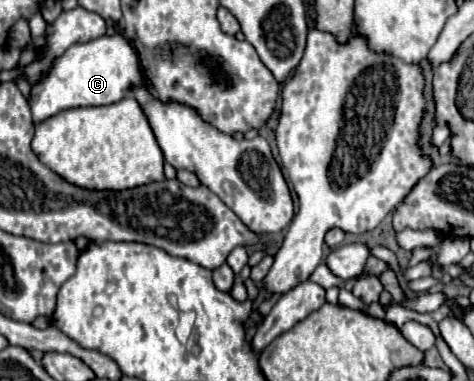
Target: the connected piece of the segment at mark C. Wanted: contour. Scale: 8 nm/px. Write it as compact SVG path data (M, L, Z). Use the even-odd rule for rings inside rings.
M120 33L112 37L104 35L86 43L76 43L62 57L58 57L50 75L46 75L46 79L38 83L38 87L32 87L32 99L28 101L28 105L32 109L34 123L40 123L64 109L118 103L126 93L140 85L140 59L130 41Z

